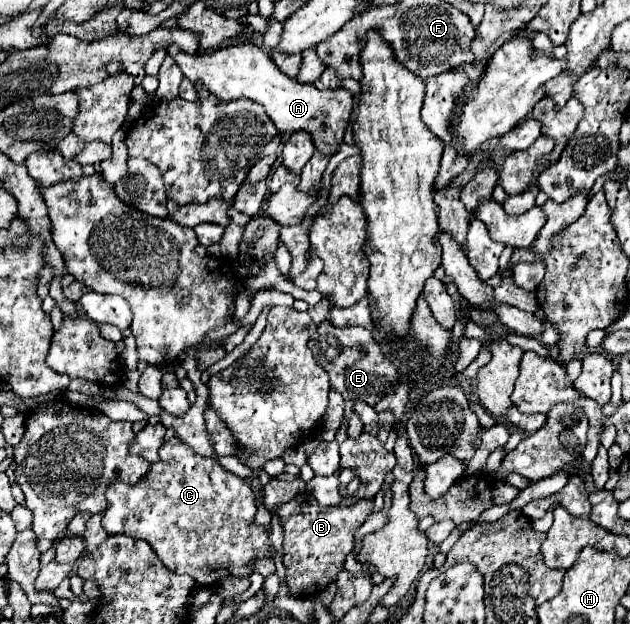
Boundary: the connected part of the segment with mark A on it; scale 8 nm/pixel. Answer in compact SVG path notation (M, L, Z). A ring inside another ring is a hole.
M171 44L167 48L167 54L179 64L179 68L183 70L183 74L191 80L191 82L203 82L205 88L209 88L209 92L213 92L215 96L223 98L223 100L233 100L233 98L251 98L253 102L259 102L265 106L265 112L269 114L269 118L275 122L279 132L297 132L297 130L305 130L313 136L313 144L319 152L323 152L325 156L331 156L333 152L337 152L340 144L344 143L344 134L348 127L348 121L352 112L353 94L345 90L345 88L335 88L335 90L317 90L313 84L299 84L297 80L289 78L287 74L279 72L279 68L275 66L275 62L267 56L265 50L253 46L253 44L235 44L235 46L227 46L227 48L219 48L211 54L185 54L181 48L177 48L175 44Z

